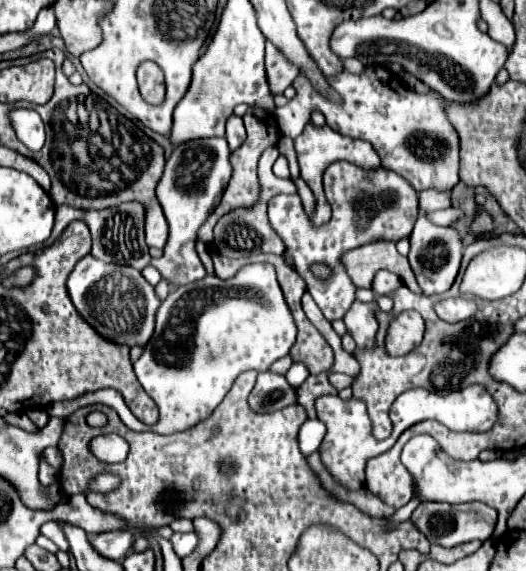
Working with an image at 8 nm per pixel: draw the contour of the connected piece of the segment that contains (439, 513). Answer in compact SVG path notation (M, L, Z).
M421 503L413 515L413 525L429 539L429 543L441 547L455 547L459 543L467 543L473 539L487 541L495 529L495 509L485 503L463 503L463 505L447 505L447 503Z

